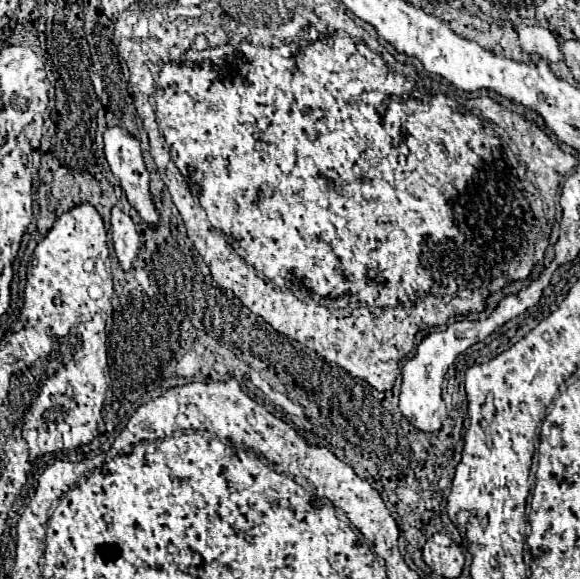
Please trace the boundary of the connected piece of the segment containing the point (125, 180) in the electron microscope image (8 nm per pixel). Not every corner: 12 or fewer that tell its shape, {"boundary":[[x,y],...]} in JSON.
{"boundary":[[107,127],[105,159],[131,207],[151,229],[161,213],[149,189],[141,143]]}

